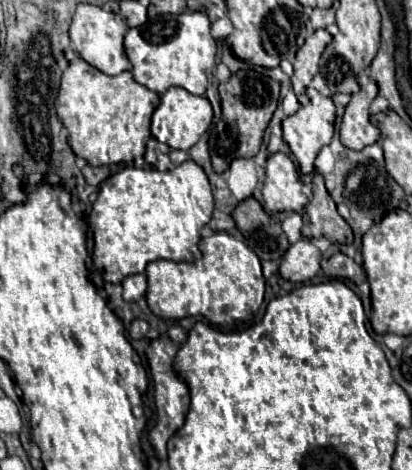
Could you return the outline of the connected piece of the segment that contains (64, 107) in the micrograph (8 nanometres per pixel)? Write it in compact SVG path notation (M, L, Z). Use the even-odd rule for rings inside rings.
M78 57L62 73L56 113L62 125L66 125L68 143L78 157L90 165L130 165L144 157L146 141L150 139L150 117L158 103L160 97L136 83L128 71L110 77Z

